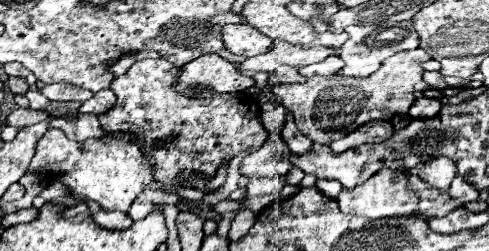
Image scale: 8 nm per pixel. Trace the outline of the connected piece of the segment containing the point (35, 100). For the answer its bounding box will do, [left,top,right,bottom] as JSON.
[26,90,48,110]

